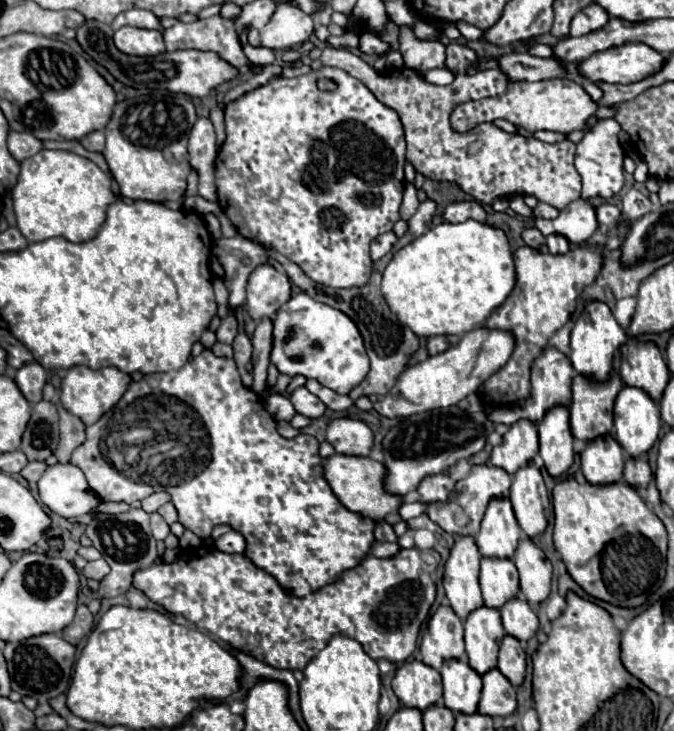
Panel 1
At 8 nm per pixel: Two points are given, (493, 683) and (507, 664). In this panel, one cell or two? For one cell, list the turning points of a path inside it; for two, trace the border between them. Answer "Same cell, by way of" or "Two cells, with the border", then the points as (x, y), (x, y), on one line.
Two cells, with the border (497, 668), (498, 671), (500, 671), (500, 673), (504, 675), (504, 677), (508, 679), (508, 681), (517, 689)

